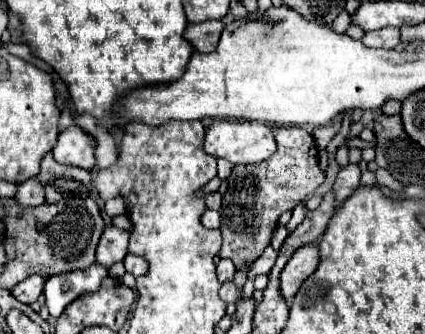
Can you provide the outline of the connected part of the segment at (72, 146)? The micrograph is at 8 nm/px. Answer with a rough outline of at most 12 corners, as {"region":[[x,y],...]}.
{"region":[[78,125],[58,135],[58,163],[96,167],[96,141]]}

